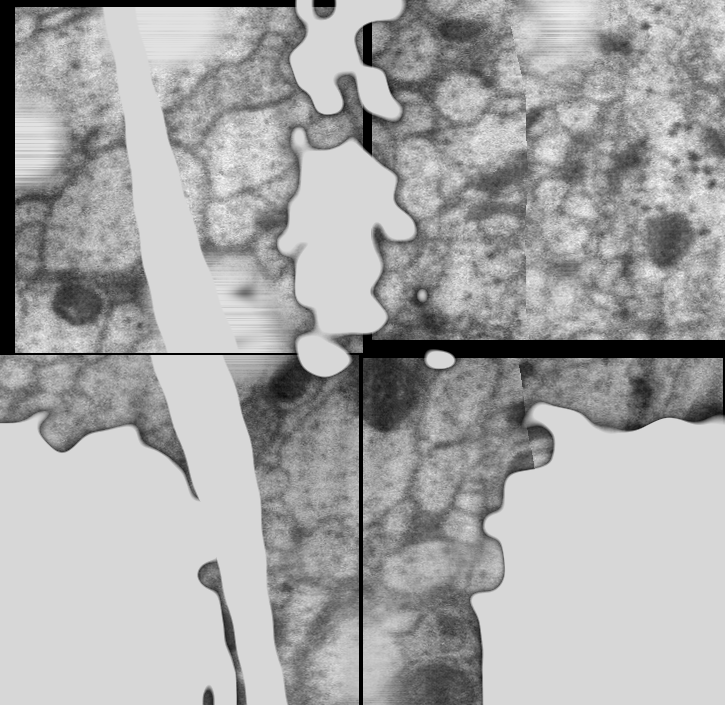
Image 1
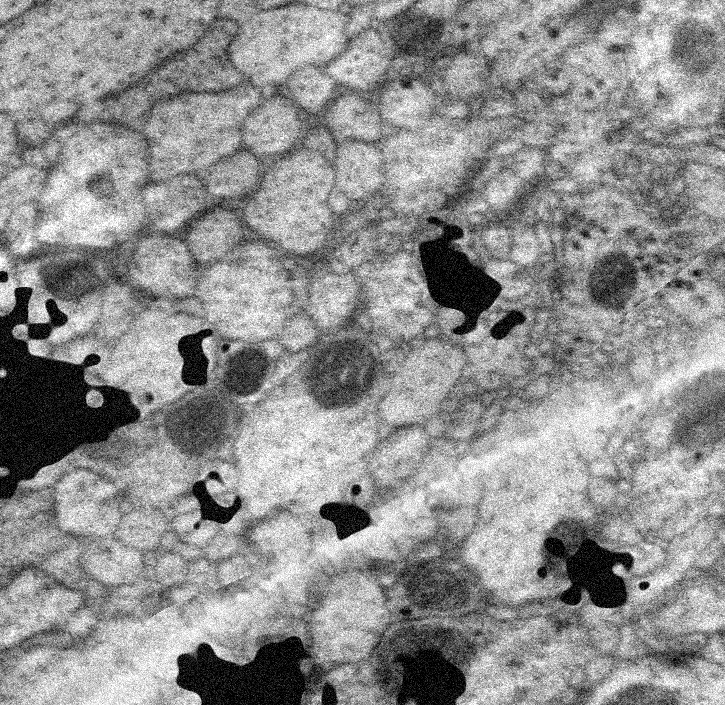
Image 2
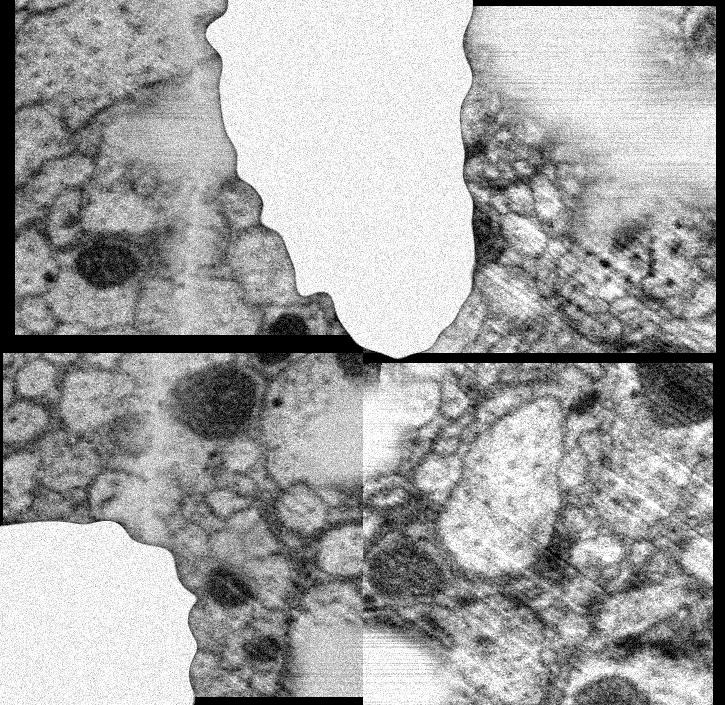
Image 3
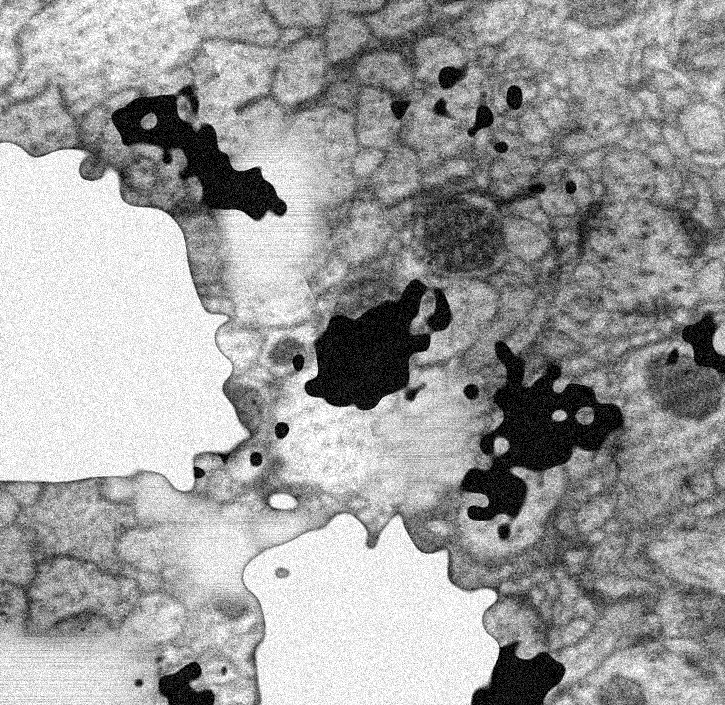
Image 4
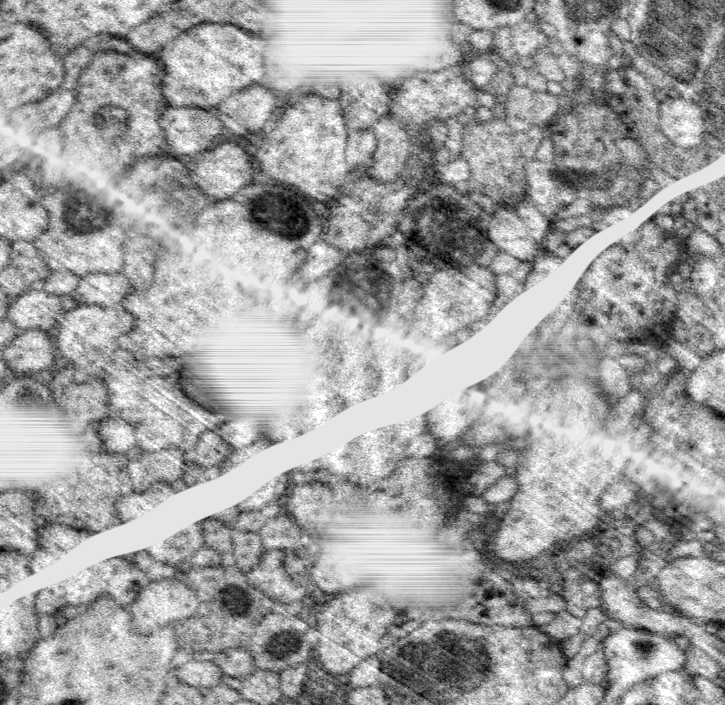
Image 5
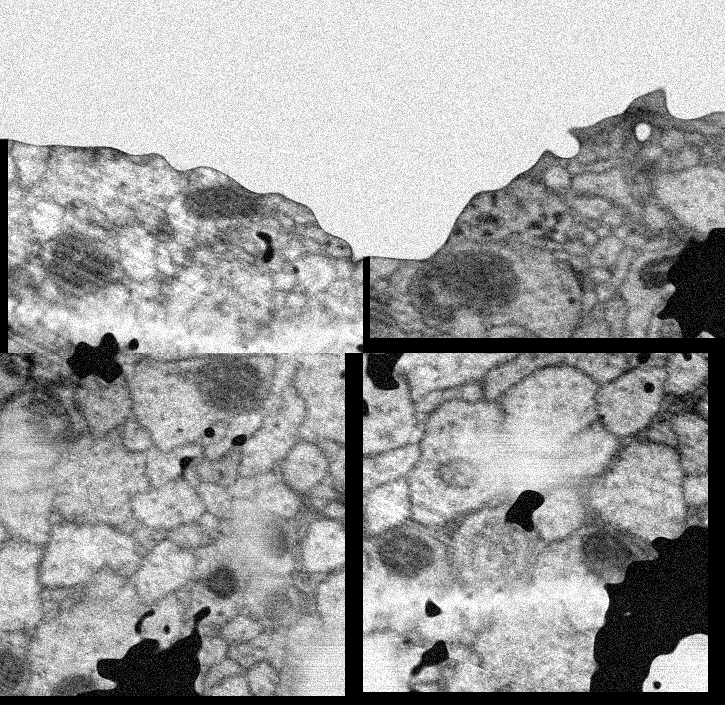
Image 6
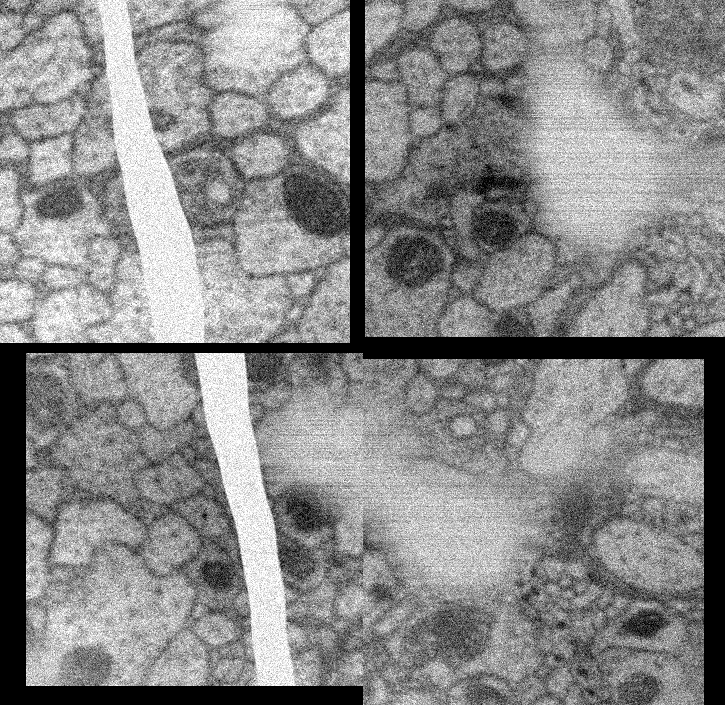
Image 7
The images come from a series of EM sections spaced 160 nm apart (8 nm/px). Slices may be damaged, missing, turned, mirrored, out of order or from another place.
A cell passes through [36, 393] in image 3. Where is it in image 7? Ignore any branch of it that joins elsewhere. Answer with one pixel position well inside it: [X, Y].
[10, 303]

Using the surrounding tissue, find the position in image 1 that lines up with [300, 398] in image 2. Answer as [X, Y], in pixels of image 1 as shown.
[347, 399]

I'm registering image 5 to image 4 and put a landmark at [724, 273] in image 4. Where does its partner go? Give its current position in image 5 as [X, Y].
[724, 293]

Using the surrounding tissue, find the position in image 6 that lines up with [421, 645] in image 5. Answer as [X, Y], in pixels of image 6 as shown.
[447, 272]

